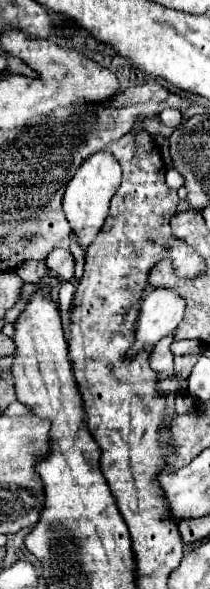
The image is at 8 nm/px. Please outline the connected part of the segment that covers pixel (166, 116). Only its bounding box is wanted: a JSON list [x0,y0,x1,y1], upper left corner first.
[159,109,181,129]

